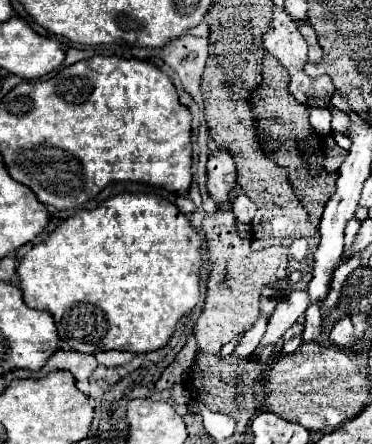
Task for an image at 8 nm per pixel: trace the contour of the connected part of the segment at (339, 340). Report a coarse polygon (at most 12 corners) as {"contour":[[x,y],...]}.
{"contour":[[351,316],[341,318],[331,340],[339,346],[353,346]]}

